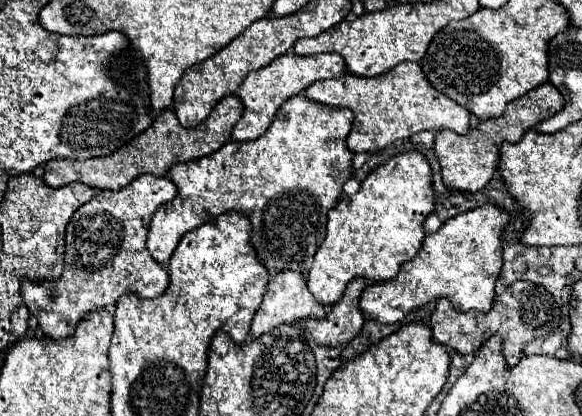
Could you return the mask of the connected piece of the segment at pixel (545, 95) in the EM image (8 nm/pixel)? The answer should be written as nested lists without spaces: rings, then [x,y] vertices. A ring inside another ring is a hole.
[[[543,83],[543,85],[535,87],[533,91],[525,93],[523,97],[511,101],[501,117],[481,121],[467,135],[457,135],[449,129],[439,131],[435,135],[433,151],[439,159],[445,187],[449,191],[467,191],[467,193],[481,191],[489,183],[493,173],[497,171],[501,143],[505,143],[505,141],[517,143],[531,127],[535,127],[539,121],[555,115],[557,111],[561,111],[563,105],[565,105],[565,101],[563,101],[561,93],[555,87],[549,87],[549,83]]]

